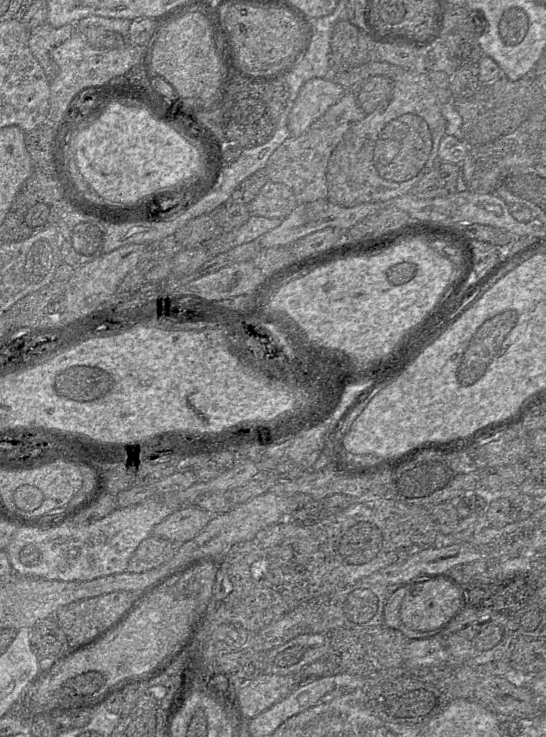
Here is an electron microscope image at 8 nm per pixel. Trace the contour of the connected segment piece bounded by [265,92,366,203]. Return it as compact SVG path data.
M346 92L335 104L313 122L310 127L298 137L289 137L270 156L265 172L270 181L283 183L294 193L298 203L327 199L328 183L327 168L330 157L348 130L365 117L364 111L358 104L354 92Z

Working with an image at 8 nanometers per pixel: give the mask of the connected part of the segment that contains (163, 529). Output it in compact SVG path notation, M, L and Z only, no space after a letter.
M184 505L155 525L151 535L184 543L194 538L211 517L198 506Z

